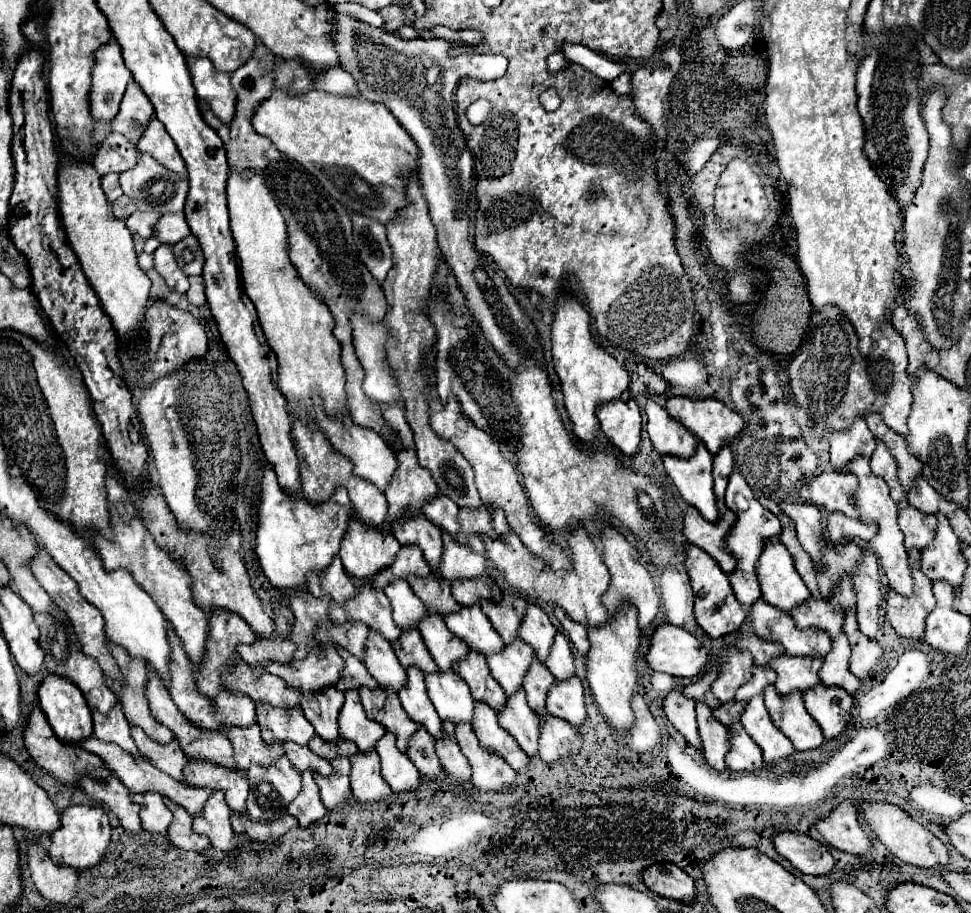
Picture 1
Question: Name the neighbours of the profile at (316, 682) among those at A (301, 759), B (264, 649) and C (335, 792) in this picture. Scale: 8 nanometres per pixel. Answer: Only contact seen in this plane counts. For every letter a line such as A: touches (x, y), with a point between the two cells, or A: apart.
A: apart
B: touches (277, 662)
C: apart

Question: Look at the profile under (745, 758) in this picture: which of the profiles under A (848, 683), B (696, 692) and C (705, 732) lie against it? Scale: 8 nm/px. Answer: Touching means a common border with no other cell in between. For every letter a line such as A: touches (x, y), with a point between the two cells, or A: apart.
A: apart
B: apart
C: touches (728, 747)

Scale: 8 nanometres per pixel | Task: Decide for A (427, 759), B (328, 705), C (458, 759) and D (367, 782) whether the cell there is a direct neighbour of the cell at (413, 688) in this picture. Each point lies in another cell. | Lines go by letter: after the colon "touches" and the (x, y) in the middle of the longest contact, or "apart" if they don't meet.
A: touches (428, 732)
B: apart
C: touches (440, 731)
D: apart

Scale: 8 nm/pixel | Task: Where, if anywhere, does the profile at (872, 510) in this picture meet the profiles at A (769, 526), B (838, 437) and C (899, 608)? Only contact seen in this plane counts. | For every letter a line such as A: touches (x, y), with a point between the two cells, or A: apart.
A: apart
B: touches (855, 456)
C: touches (911, 578)

